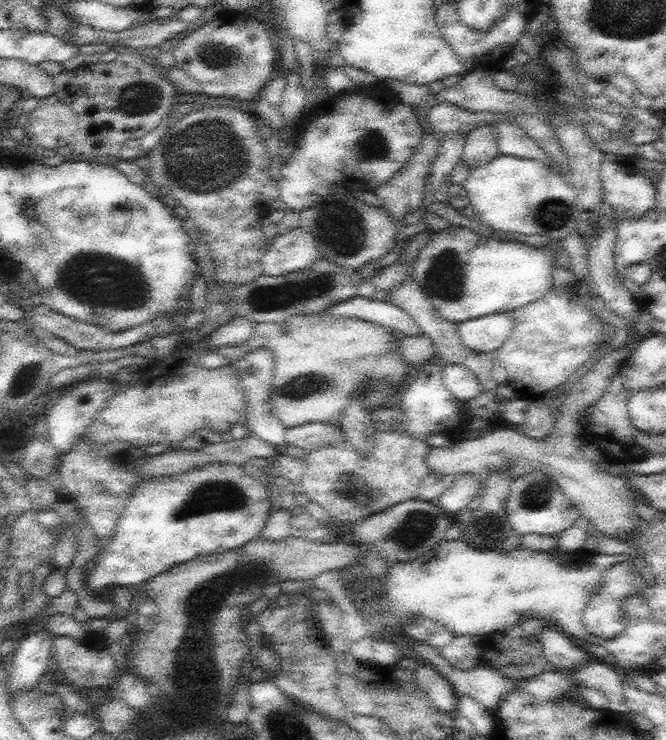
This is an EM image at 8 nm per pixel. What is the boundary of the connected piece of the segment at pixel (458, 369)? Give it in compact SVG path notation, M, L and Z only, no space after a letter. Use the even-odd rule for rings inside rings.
M444 365L443 382L448 391L463 401L472 400L472 398L480 396L483 391L476 373L464 365Z

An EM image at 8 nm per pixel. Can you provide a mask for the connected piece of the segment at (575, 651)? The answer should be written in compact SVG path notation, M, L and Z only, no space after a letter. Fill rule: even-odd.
M558 627L542 632L541 644L549 662L562 672L588 665L596 660L586 647L576 645L575 640Z

